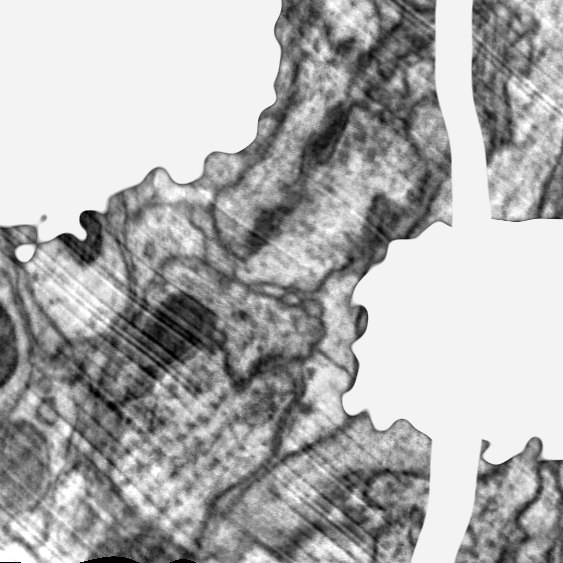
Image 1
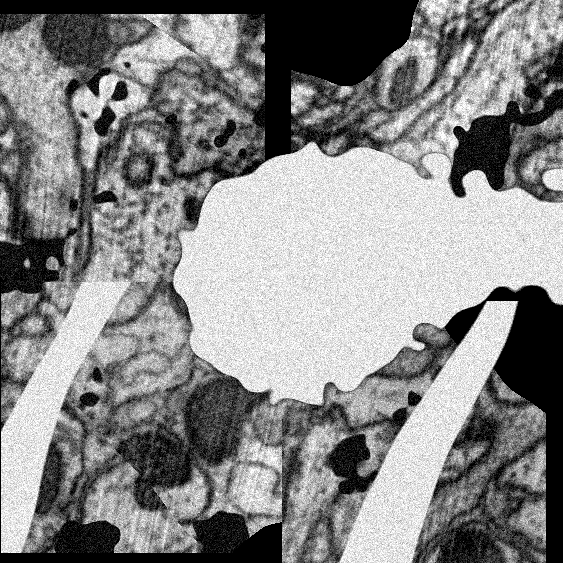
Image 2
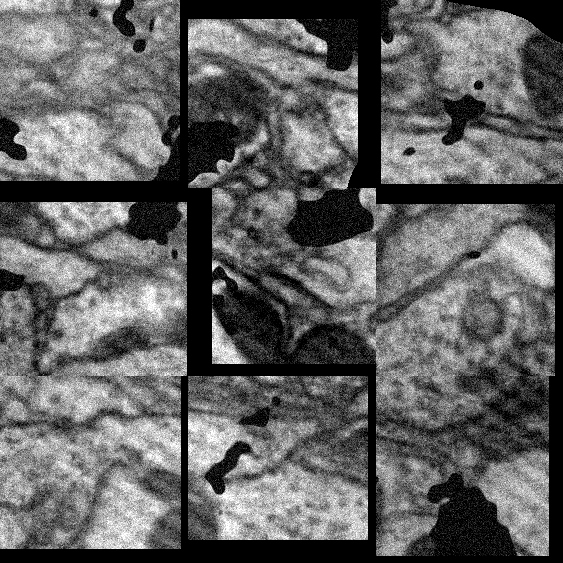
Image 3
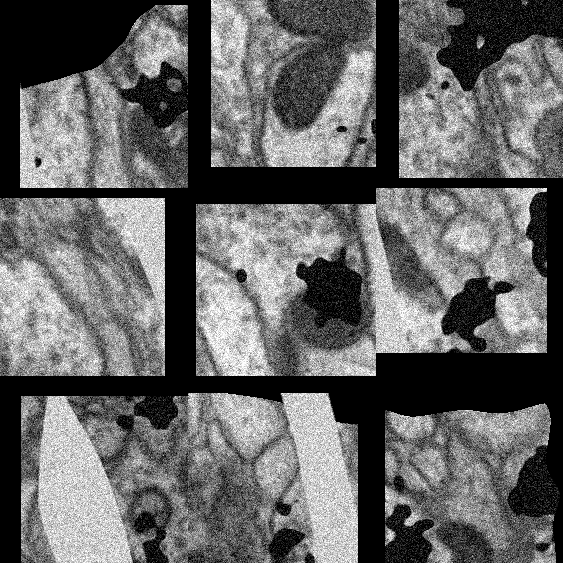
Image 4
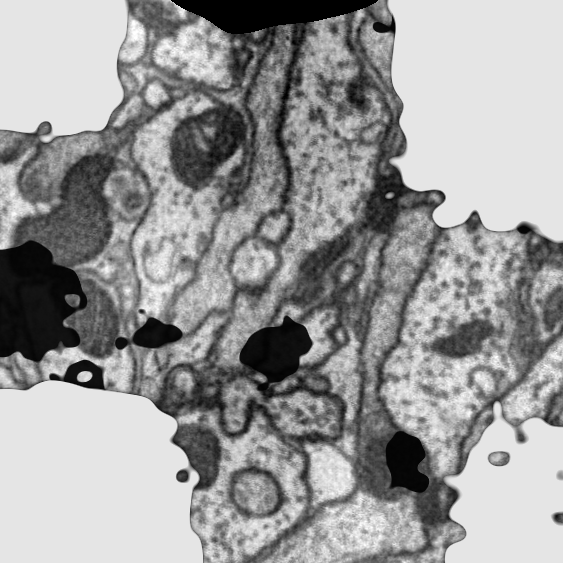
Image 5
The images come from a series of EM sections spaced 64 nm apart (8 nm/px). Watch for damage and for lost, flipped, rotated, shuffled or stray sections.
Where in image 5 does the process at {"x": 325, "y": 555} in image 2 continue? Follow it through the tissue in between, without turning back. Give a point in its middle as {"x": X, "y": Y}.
{"x": 273, "y": 228}

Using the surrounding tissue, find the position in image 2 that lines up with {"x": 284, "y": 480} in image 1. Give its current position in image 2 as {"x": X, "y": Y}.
{"x": 65, "y": 188}

